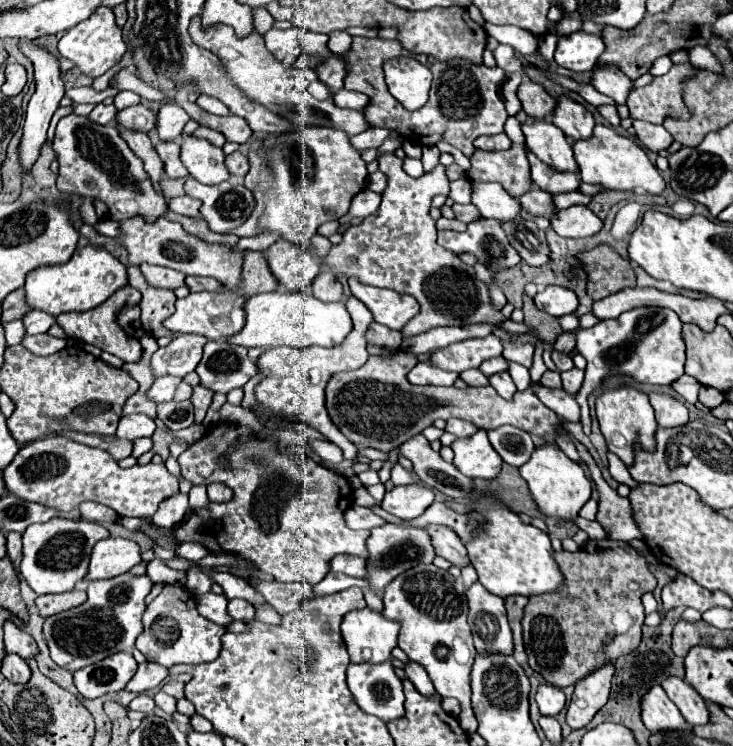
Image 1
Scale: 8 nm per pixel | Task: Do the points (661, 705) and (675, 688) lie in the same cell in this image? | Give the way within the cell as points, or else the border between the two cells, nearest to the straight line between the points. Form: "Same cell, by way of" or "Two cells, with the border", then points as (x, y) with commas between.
Two cells, with the border (661, 684), (666, 695), (676, 704), (682, 717), (684, 717), (686, 723), (692, 729)

